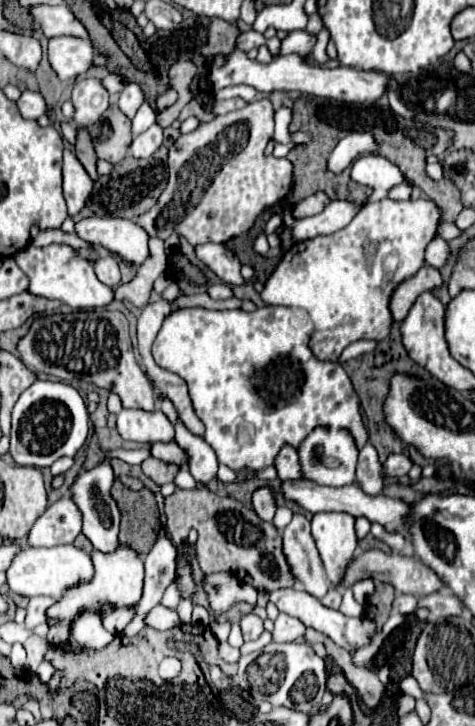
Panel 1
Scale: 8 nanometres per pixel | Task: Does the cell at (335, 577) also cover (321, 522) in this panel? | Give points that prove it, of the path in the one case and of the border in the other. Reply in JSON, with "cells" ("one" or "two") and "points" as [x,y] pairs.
{"cells":"one","points":[[329,525]]}

